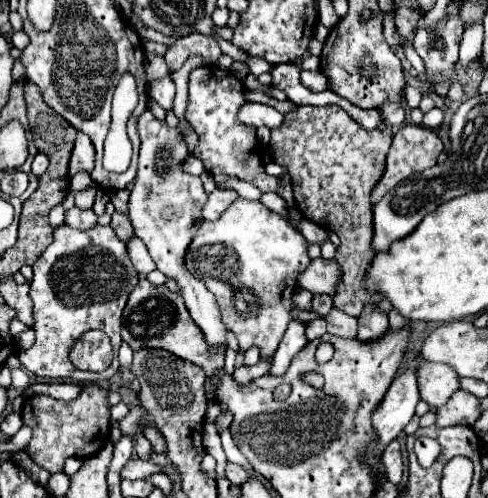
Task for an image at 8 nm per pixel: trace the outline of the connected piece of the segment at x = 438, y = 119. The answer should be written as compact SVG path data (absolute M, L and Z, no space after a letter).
M432 107L426 115L424 115L424 119L422 119L422 123L426 125L426 127L438 127L440 123L442 123L442 119L444 119L444 111L440 109L440 107Z

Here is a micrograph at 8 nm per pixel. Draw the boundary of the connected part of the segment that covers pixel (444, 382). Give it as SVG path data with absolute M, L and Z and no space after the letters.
M418 363L418 391L420 399L426 401L432 409L446 403L446 399L458 391L458 375L454 369L446 367L444 363Z

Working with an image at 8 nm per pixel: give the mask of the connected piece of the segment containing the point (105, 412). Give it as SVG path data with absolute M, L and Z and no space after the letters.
M86 385L72 401L60 401L50 395L28 397L22 405L22 423L32 429L32 439L24 447L28 457L50 473L58 473L68 457L92 457L110 441L108 389Z

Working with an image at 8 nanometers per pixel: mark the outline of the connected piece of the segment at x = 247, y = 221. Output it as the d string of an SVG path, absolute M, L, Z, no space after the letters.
M238 197L220 219L202 221L184 255L186 269L216 297L222 323L236 333L240 349L246 351L248 347L256 345L262 357L272 357L284 337L284 331L292 319L290 311L294 307L292 293L296 289L296 277L298 271L304 271L308 263L310 257L306 253L306 239L294 227L290 227L286 219L266 209L260 201L248 201L242 197Z

